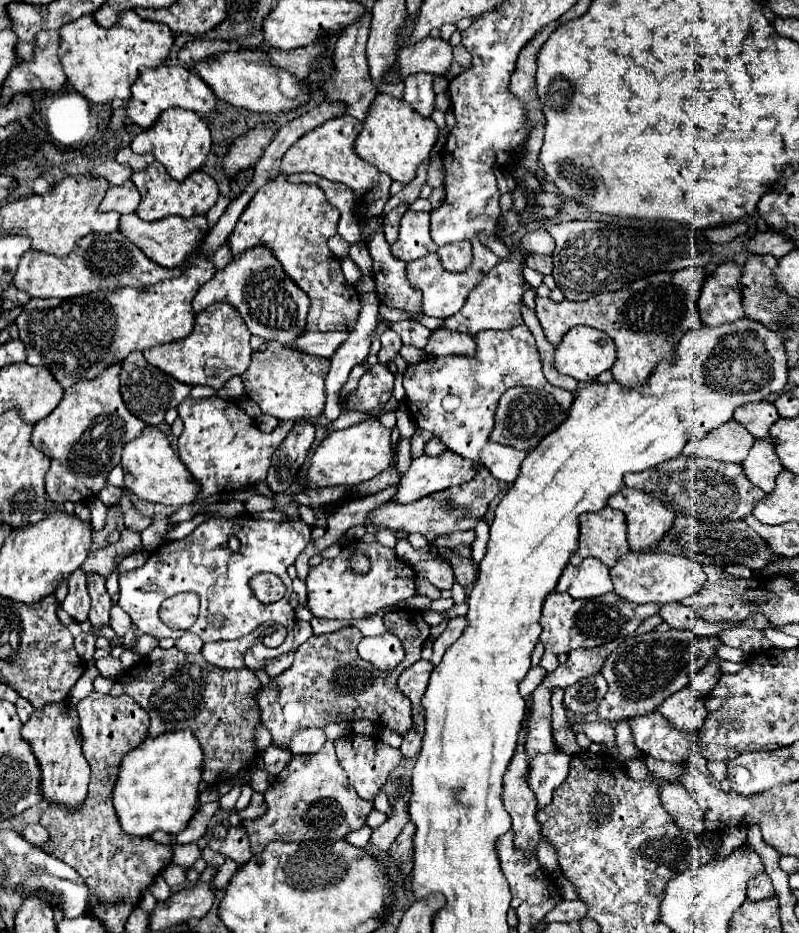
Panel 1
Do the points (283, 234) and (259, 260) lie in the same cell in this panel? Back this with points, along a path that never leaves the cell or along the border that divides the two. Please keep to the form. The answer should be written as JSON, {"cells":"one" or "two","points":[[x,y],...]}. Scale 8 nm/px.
{"cells":"two","points":[[233,258],[240,258],[246,251],[255,250],[256,247],[265,247],[271,254],[274,254],[277,262],[283,267],[285,274]]}

